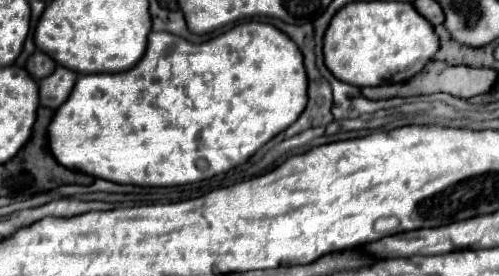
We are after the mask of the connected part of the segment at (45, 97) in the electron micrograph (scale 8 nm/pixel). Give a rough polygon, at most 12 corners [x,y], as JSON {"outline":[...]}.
{"outline":[[56,67],[38,81],[40,105],[58,109],[76,83],[76,73]]}

